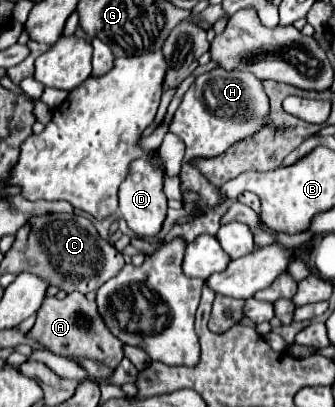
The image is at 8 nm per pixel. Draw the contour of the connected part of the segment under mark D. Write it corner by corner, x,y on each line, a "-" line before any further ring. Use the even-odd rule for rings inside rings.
135,161
131,173
119,187
119,213
127,221
127,227
139,239
155,237
167,217
167,197
163,193
163,169
155,169
149,161

